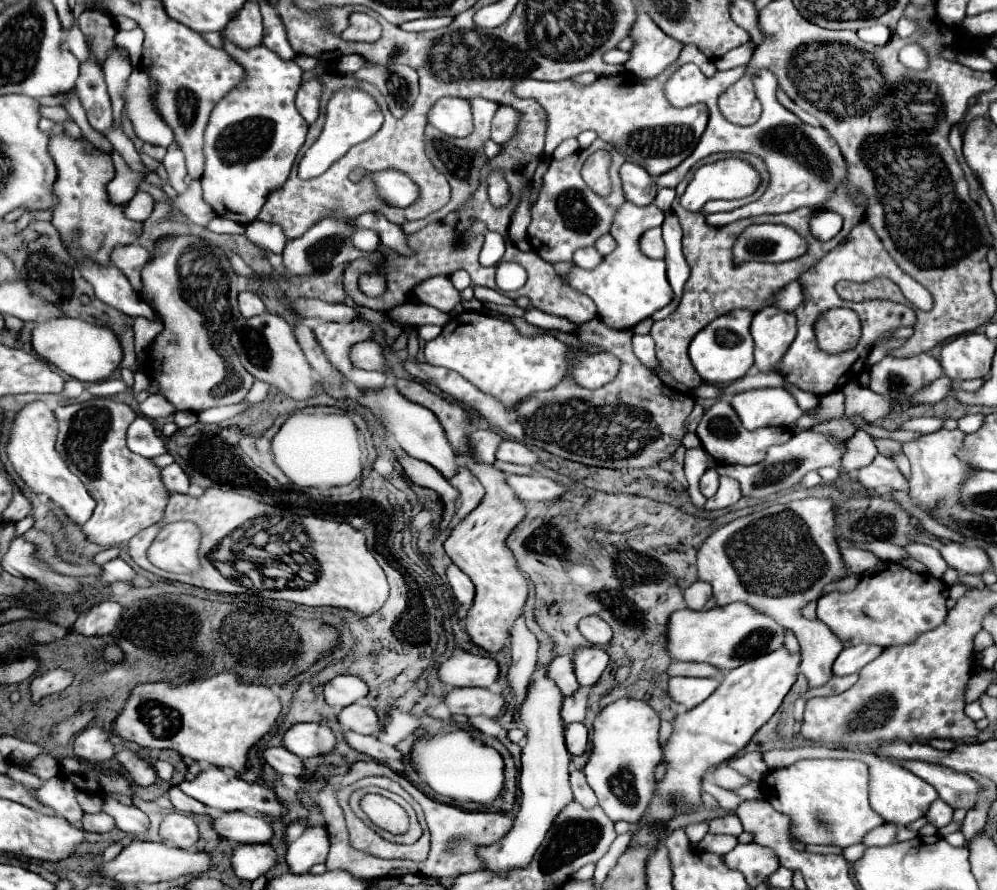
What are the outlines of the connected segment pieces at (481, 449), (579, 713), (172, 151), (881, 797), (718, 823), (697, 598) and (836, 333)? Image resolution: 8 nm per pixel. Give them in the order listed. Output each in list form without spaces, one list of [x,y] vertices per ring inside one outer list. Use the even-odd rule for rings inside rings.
[[[495,431],[471,433],[471,445],[475,445],[475,453],[479,453],[479,457],[483,457],[483,461],[487,461],[487,463],[495,463],[495,453],[497,453],[499,441],[503,441],[503,437]]]
[[[579,689],[579,693],[575,693],[575,697],[565,697],[563,699],[563,709],[561,709],[561,717],[563,721],[569,723],[583,723],[585,715],[587,715],[587,695],[589,689]]]
[[[171,143],[167,147],[167,155],[163,157],[163,165],[167,169],[167,175],[169,175],[169,183],[171,187],[177,191],[177,193],[185,193],[187,185],[185,185],[185,157],[183,157],[183,151],[179,149],[177,143]]]
[[[861,753],[863,763],[869,767],[869,803],[875,813],[879,813],[885,821],[897,823],[897,825],[909,825],[915,819],[923,817],[929,809],[929,805],[939,797],[937,791],[905,767],[901,767],[895,761],[875,757],[873,753]]]
[[[723,815],[723,817],[709,821],[709,831],[739,837],[743,833],[743,827],[741,827],[741,821],[737,815]]]
[[[695,581],[689,589],[685,589],[685,603],[693,611],[701,611],[709,599],[711,599],[711,585],[707,585],[705,581]]]
[[[837,307],[821,313],[815,321],[817,345],[829,355],[839,355],[857,345],[861,337],[861,323],[853,309]]]

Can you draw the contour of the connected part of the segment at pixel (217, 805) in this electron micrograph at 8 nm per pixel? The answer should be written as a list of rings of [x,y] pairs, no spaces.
[[[211,767],[207,771],[201,771],[193,781],[181,781],[177,785],[185,795],[201,801],[207,807],[213,809],[221,809],[221,811],[245,811],[245,813],[255,813],[255,815],[273,815],[273,817],[283,817],[285,815],[285,807],[283,803],[275,797],[275,793],[263,785],[257,783],[247,783],[239,777],[231,777],[227,775],[223,769]]]

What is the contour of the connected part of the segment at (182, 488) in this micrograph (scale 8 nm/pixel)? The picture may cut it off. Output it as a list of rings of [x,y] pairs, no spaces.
[[[177,463],[163,469],[163,483],[167,485],[169,493],[187,493],[189,489],[189,479]]]

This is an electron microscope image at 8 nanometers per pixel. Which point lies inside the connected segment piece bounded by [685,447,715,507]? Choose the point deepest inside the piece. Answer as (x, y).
(697, 461)

